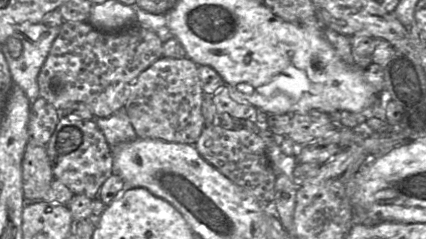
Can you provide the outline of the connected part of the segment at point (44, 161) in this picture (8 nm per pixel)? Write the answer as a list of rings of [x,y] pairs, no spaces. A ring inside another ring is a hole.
[[[28,141],[22,160],[23,195],[26,202],[40,201],[53,180],[46,146]]]

